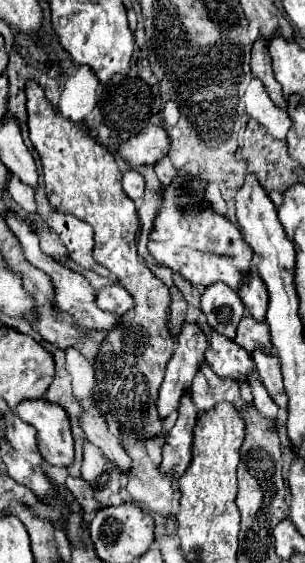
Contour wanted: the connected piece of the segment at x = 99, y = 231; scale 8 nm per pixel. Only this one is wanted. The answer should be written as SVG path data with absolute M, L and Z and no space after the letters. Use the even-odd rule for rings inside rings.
M27 81L27 113L29 113L29 137L39 153L43 167L43 181L49 203L55 205L57 213L75 215L89 223L95 231L93 257L99 265L109 269L121 287L125 287L135 307L119 317L117 325L107 331L99 353L93 361L95 369L95 397L97 411L123 433L133 439L147 441L161 437L163 421L157 415L155 381L163 379L167 359L175 349L175 339L167 327L167 311L171 305L169 287L163 285L143 261L139 261L135 235L139 229L137 209L121 189L121 173L115 157L95 143L87 135L87 125L75 125L55 113L51 103L45 99L43 89L35 81Z

